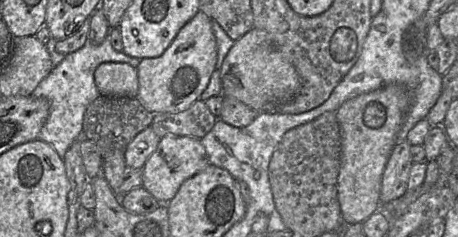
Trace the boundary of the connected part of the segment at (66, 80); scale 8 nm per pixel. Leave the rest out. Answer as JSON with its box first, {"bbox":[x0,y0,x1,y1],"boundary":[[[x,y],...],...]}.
{"bbox":[32,34,140,159],"boundary":[[[109,34],[99,45],[91,44],[88,39],[82,48],[65,55],[62,62],[53,67],[32,93],[34,97],[42,97],[49,102],[49,115],[39,132],[38,139],[50,144],[64,159],[72,143],[82,137],[83,119],[87,107],[100,95],[94,80],[96,68],[104,62],[124,62],[136,68],[140,60],[123,51],[116,51],[110,43]]]}

